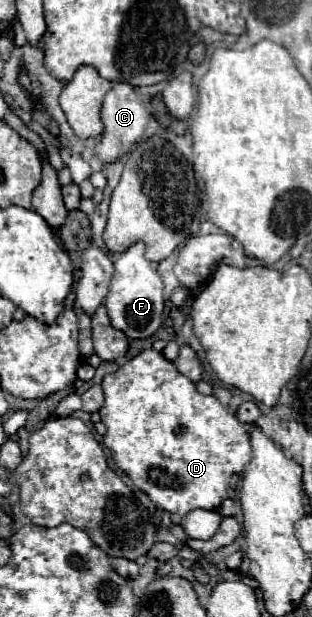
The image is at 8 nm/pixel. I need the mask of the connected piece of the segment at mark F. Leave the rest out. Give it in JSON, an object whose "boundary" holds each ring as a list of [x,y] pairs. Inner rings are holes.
{"boundary":[[[138,241],[114,259],[114,277],[108,287],[108,295],[104,299],[112,327],[124,331],[130,339],[150,337],[162,325],[162,311],[164,311],[162,279],[156,273],[154,265],[144,257],[144,251],[146,245]]]}

